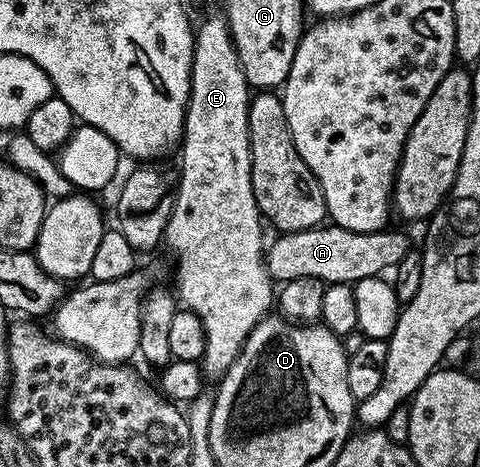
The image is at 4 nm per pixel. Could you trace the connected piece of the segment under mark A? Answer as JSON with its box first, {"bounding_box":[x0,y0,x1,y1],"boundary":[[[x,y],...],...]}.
{"bounding_box":[264,225,412,285],"boundary":[[[319,225],[307,231],[288,231],[277,236],[274,244],[267,246],[264,251],[266,272],[275,284],[281,285],[297,279],[318,279],[323,285],[332,283],[349,283],[351,285],[360,282],[364,277],[373,275],[381,276],[382,271],[394,269],[398,262],[412,250],[412,243],[406,235],[398,231],[383,229],[376,233],[352,233],[343,227],[333,225]]]}

